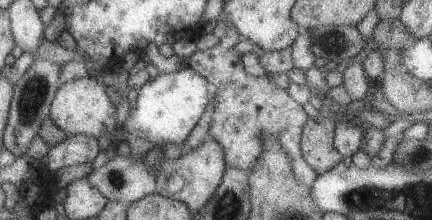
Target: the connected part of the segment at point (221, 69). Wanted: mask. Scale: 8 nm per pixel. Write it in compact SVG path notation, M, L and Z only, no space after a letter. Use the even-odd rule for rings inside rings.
M225 20L226 32L219 35L219 43L205 51L194 51L187 59L188 67L193 69L197 75L203 77L206 82L215 85L215 97L211 121L209 121L208 135L211 135L223 149L226 167L236 168L248 172L257 163L263 143L261 133L273 135L283 151L291 159L291 171L293 177L311 186L317 179L313 169L303 161L300 151L300 138L303 125L308 117L299 103L295 103L284 89L277 89L268 76L251 77L243 69L241 56L235 52L234 46L241 38L238 36L235 27Z

